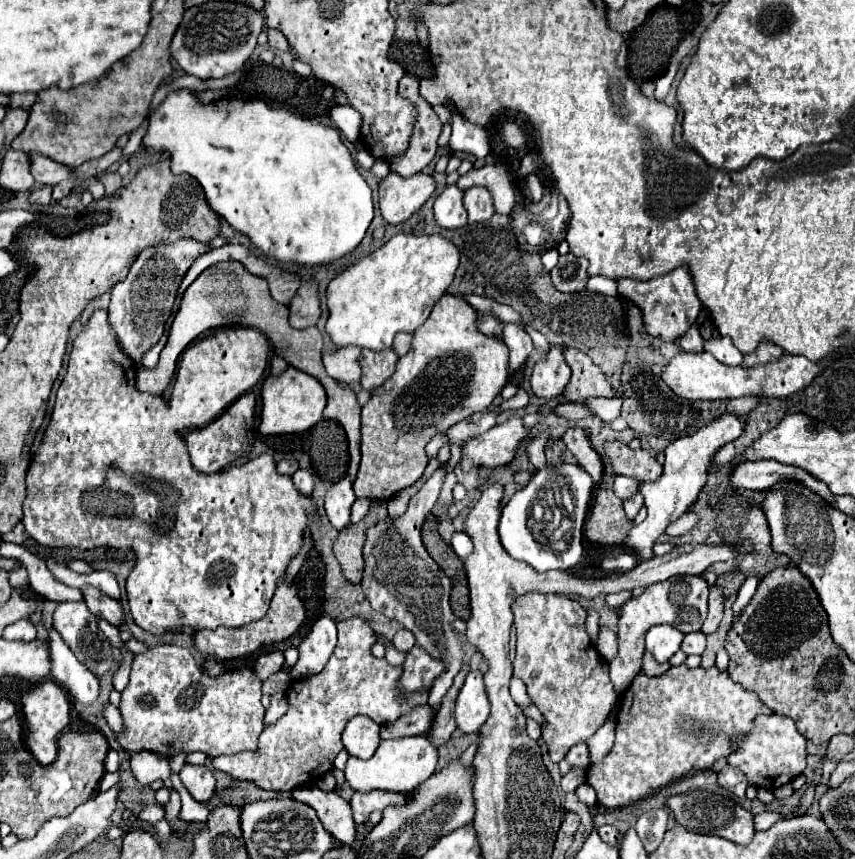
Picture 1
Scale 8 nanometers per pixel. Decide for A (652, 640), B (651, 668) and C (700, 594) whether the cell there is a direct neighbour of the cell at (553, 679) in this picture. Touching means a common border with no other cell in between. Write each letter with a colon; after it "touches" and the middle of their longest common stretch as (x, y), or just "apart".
A: apart
B: apart
C: touches (611, 680)

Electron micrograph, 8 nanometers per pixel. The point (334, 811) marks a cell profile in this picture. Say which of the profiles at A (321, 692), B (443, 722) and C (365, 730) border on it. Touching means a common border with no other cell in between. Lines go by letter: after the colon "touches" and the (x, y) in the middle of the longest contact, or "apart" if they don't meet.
A: touches (302, 785)
B: apart
C: apart

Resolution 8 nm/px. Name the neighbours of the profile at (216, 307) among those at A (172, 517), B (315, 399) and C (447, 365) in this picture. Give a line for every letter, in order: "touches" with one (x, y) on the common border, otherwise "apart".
A: touches (217, 328)
B: touches (317, 381)
C: touches (360, 445)

